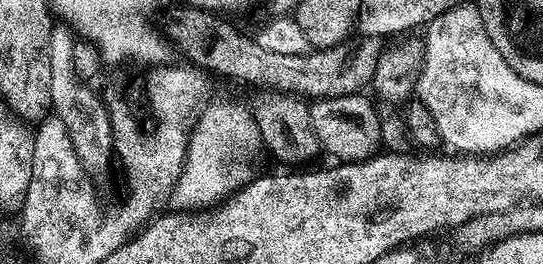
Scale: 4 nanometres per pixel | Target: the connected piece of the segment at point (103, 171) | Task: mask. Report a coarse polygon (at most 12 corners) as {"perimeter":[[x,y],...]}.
{"perimeter":[[77,37],[49,39],[51,109],[96,187],[116,160],[102,96],[73,71]]}

